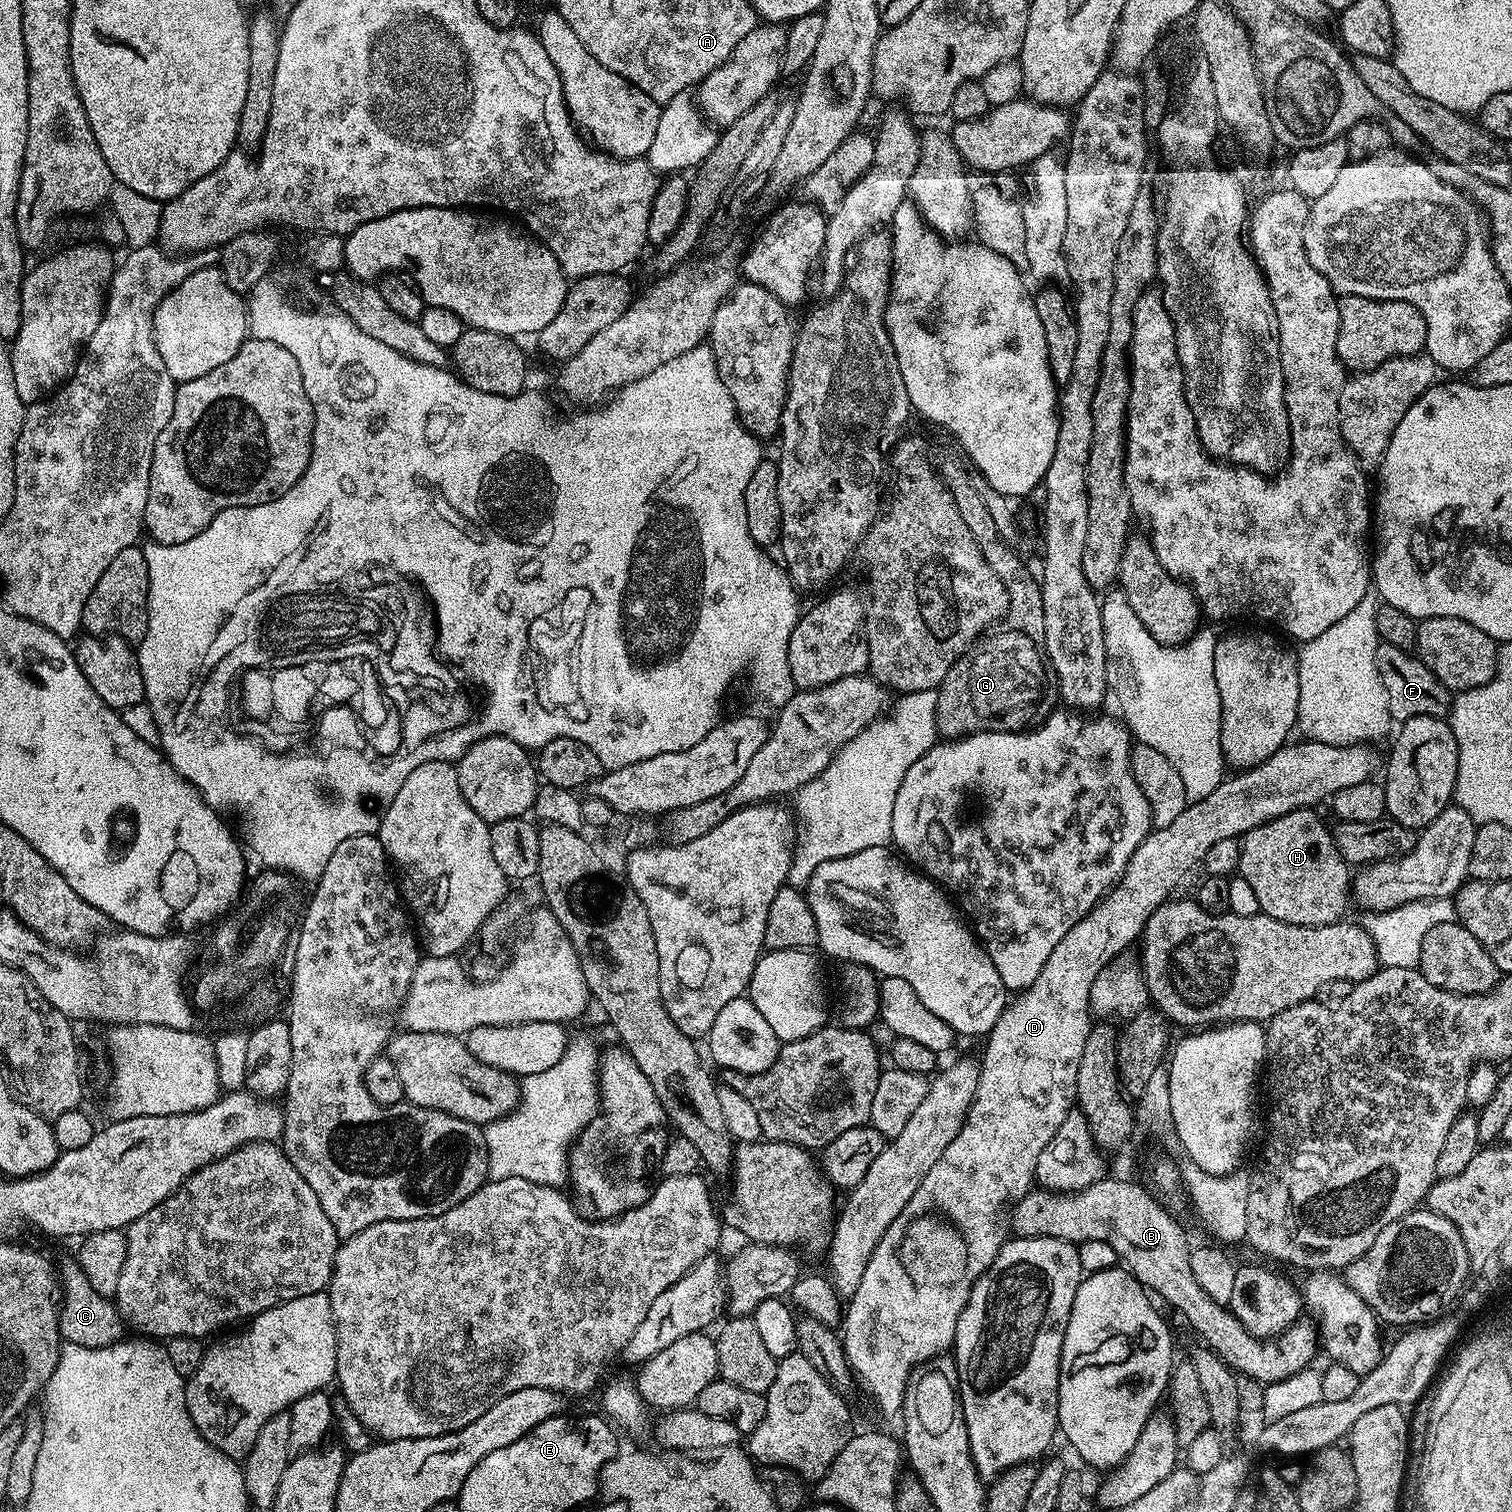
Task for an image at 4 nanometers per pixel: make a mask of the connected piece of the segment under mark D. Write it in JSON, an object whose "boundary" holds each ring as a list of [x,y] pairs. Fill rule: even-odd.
{"boundary":[[[1307,738],[1301,739],[1301,741],[1301,744],[1288,742],[1277,750],[1272,757],[1268,757],[1265,761],[1261,762],[1260,765],[1254,765],[1252,768],[1245,768],[1232,774],[1236,776],[1229,775],[1220,781],[1220,785],[1216,787],[1214,794],[1206,794],[1206,798],[1191,801],[1188,807],[1182,810],[1182,814],[1178,814],[1178,818],[1174,818],[1174,822],[1170,822],[1170,826],[1162,826],[1149,832],[1148,837],[1138,846],[1138,850],[1134,850],[1126,870],[1120,875],[1116,885],[1092,907],[1090,914],[1086,914],[1086,918],[1082,918],[1077,922],[1074,930],[1070,930],[1070,934],[1066,934],[1066,938],[1062,938],[1062,942],[1058,942],[1058,946],[1054,946],[1054,950],[1050,950],[1050,958],[1046,958],[1046,966],[1042,966],[1042,974],[1038,974],[1038,978],[1034,978],[1034,982],[1030,982],[1030,986],[1025,988],[1024,991],[1015,993],[1011,997],[1010,1003],[1002,1010],[998,1022],[994,1022],[994,1026],[983,1041],[983,1044],[985,1043],[984,1060],[981,1059],[979,1061],[980,1077],[978,1078],[978,1090],[974,1094],[974,1102],[970,1106],[962,1130],[958,1130],[954,1142],[950,1142],[950,1146],[946,1146],[942,1158],[938,1158],[938,1162],[934,1162],[934,1167],[926,1173],[926,1178],[922,1178],[922,1186],[918,1186],[918,1190],[914,1190],[914,1198],[910,1198],[910,1202],[906,1202],[906,1210],[902,1210],[902,1214],[898,1214],[898,1218],[894,1218],[894,1222],[888,1227],[886,1234],[878,1242],[874,1254],[868,1259],[868,1265],[862,1274],[862,1282],[858,1286],[858,1290],[854,1290],[854,1294],[850,1298],[849,1304],[852,1305],[849,1308],[847,1305],[846,1311],[842,1316],[844,1353],[848,1359],[849,1366],[852,1368],[852,1375],[858,1381],[858,1384],[864,1387],[865,1394],[876,1403],[878,1411],[885,1412],[888,1416],[894,1415],[895,1412],[897,1415],[904,1407],[904,1395],[908,1389],[908,1380],[912,1377],[912,1373],[928,1360],[933,1360],[936,1356],[945,1355],[955,1345],[958,1318],[968,1304],[970,1290],[974,1290],[978,1278],[991,1266],[998,1254],[998,1250],[1005,1242],[1006,1205],[1009,1202],[1020,1200],[1025,1194],[1033,1191],[1036,1167],[1038,1166],[1038,1154],[1042,1154],[1042,1150],[1046,1150],[1050,1138],[1054,1138],[1054,1133],[1058,1131],[1058,1126],[1062,1126],[1062,1121],[1066,1119],[1066,1114],[1073,1111],[1076,1104],[1078,1062],[1082,1062],[1082,1050],[1086,1047],[1086,1038],[1094,1023],[1094,1017],[1088,1006],[1090,986],[1094,986],[1094,978],[1098,978],[1100,971],[1111,960],[1117,959],[1121,955],[1120,951],[1123,948],[1130,947],[1132,943],[1133,947],[1141,939],[1144,926],[1150,918],[1150,914],[1175,893],[1172,891],[1179,886],[1180,879],[1195,864],[1197,867],[1203,861],[1206,850],[1210,850],[1210,846],[1214,846],[1214,842],[1222,842],[1222,838],[1243,837],[1245,832],[1262,826],[1274,818],[1280,818],[1282,814],[1288,814],[1290,810],[1320,806],[1316,804],[1322,803],[1323,800],[1325,803],[1338,790],[1346,790],[1346,786],[1358,786],[1358,782],[1366,782],[1373,779],[1374,773],[1372,771],[1376,768],[1376,760],[1372,757],[1371,747],[1362,744],[1334,746],[1333,744],[1323,744],[1320,740],[1309,740]]]}

